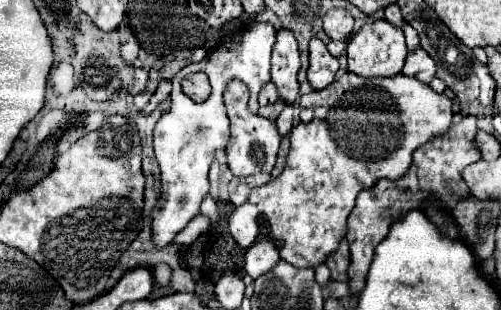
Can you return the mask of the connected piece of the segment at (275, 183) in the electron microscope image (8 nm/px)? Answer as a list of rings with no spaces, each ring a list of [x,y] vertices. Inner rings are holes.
[[[351,72],[343,74],[325,90],[301,96],[299,106],[313,108],[313,120],[309,124],[293,126],[291,148],[281,176],[269,180],[261,188],[255,188],[255,192],[247,196],[245,204],[231,212],[229,232],[237,246],[251,248],[261,232],[259,220],[265,220],[265,234],[275,242],[283,260],[297,268],[317,268],[319,264],[325,264],[325,258],[333,254],[345,238],[347,218],[355,206],[357,194],[361,190],[373,188],[383,178],[401,178],[411,166],[413,152],[435,136],[445,134],[451,124],[453,110],[447,96],[433,92],[417,78],[403,74],[393,78],[361,78]]]

